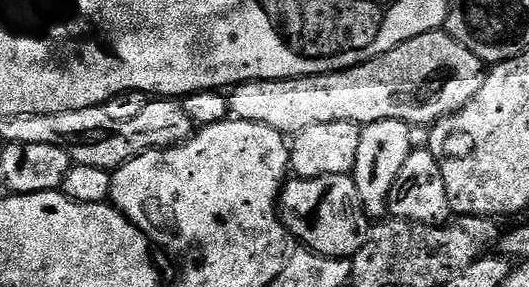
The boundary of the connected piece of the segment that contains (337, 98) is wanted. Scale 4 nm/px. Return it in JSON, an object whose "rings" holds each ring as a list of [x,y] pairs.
{"rings":[[[437,30],[426,34],[418,34],[398,46],[394,46],[394,50],[390,50],[381,56],[375,56],[373,60],[368,60],[364,64],[357,64],[355,68],[345,68],[343,72],[327,72],[321,76],[299,76],[293,80],[247,80],[244,84],[237,84],[231,89],[228,96],[228,106],[231,115],[237,120],[262,122],[262,126],[270,126],[274,130],[285,134],[301,132],[306,130],[306,126],[322,126],[322,122],[350,122],[363,126],[374,122],[382,122],[383,120],[400,120],[403,124],[409,126],[431,126],[444,116],[453,116],[458,110],[462,110],[462,106],[466,106],[466,102],[470,102],[470,98],[474,98],[474,94],[478,94],[478,90],[482,90],[485,75],[486,65],[484,61],[478,59],[470,50],[466,50],[466,46],[462,46],[462,42],[455,40],[446,30]]]}

